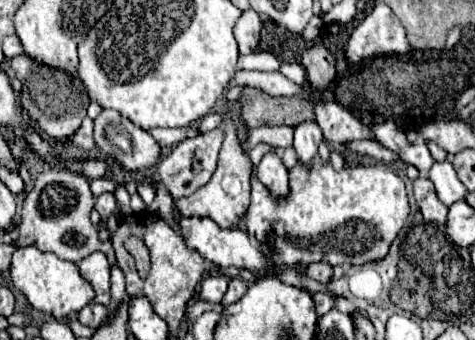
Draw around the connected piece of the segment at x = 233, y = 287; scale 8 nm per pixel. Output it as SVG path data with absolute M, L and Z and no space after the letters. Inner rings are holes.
M232 278L232 280L230 280L230 284L228 284L228 292L226 292L226 296L224 296L222 304L226 306L226 304L232 304L232 302L240 300L240 298L244 296L246 288L248 288L248 286L246 286L246 282L244 282L242 278Z

